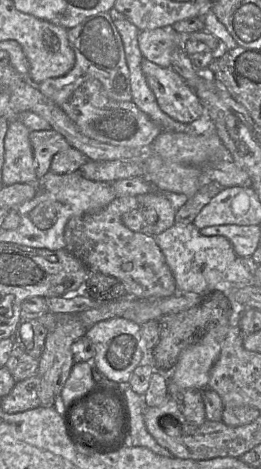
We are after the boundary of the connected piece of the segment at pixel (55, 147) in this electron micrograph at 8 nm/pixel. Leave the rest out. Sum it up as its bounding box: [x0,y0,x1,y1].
[29,129,70,179]

